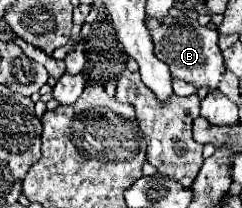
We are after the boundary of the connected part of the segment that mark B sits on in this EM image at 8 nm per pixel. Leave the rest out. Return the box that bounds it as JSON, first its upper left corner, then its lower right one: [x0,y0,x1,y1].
[146,17,226,91]

